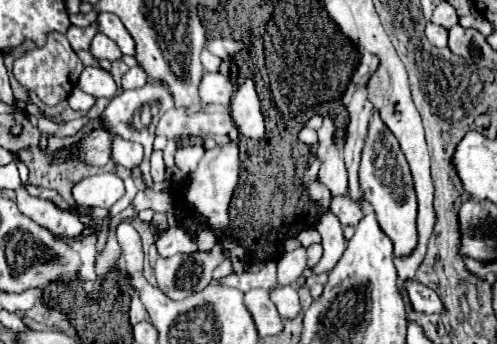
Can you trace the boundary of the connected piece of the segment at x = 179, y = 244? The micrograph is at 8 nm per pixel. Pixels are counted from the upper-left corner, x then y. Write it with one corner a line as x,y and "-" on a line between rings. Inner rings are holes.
172,227
156,241
156,249
160,257
172,257
176,253
198,253
196,241
180,227

